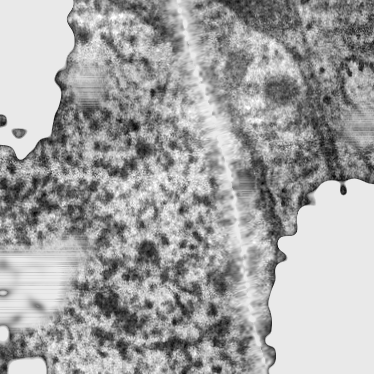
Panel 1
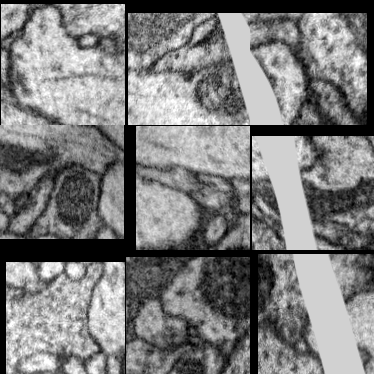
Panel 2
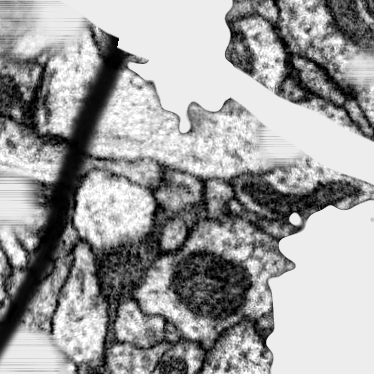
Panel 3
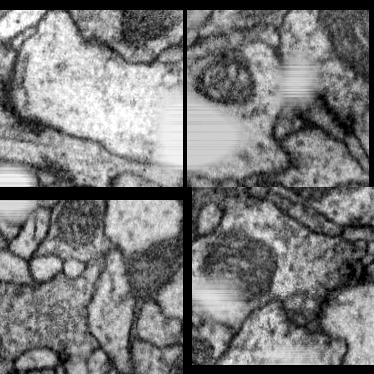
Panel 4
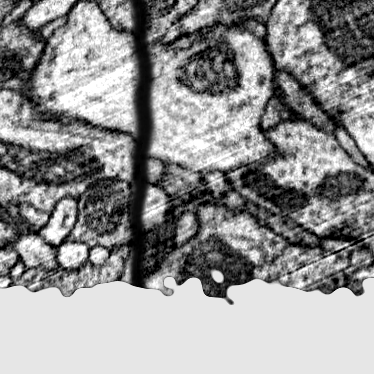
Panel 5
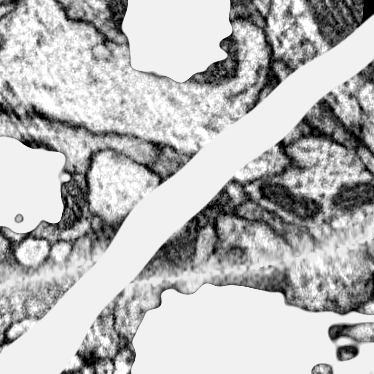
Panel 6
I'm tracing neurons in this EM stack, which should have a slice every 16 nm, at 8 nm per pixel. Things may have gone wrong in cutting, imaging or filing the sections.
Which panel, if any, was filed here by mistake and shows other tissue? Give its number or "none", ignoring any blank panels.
1

